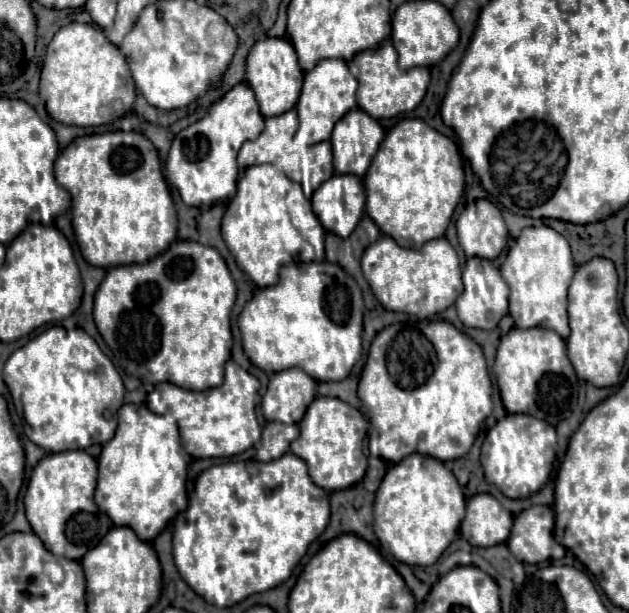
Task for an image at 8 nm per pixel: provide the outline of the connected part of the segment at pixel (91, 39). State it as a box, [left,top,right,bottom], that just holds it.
[39,23,135,127]

